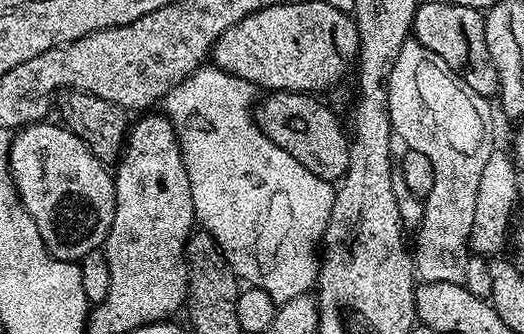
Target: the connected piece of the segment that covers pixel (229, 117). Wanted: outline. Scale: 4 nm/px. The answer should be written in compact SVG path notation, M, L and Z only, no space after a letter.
M200 67L167 92L161 108L175 128L175 138L179 141L185 171L189 175L195 219L202 232L218 243L240 282L263 289L272 301L282 303L304 294L309 285L316 284L321 264L321 242L333 211L335 189L332 182L322 181L313 175L313 171L305 171L289 151L281 151L277 143L263 134L253 120L252 106L257 101L255 93L256 86L245 79L222 73L214 67Z

